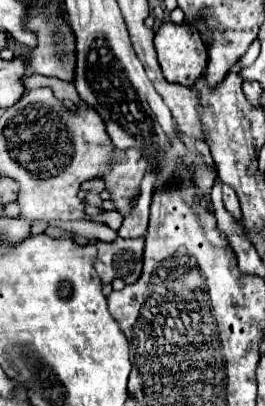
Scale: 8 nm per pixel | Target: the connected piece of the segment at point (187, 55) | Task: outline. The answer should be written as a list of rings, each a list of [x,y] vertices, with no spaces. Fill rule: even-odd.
[[[164,23],[154,37],[158,61],[170,83],[192,87],[206,69],[208,51],[196,27],[188,23]]]

